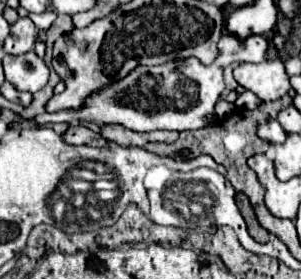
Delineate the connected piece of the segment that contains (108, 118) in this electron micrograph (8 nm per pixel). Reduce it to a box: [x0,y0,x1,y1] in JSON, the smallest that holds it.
[35,31,267,131]

